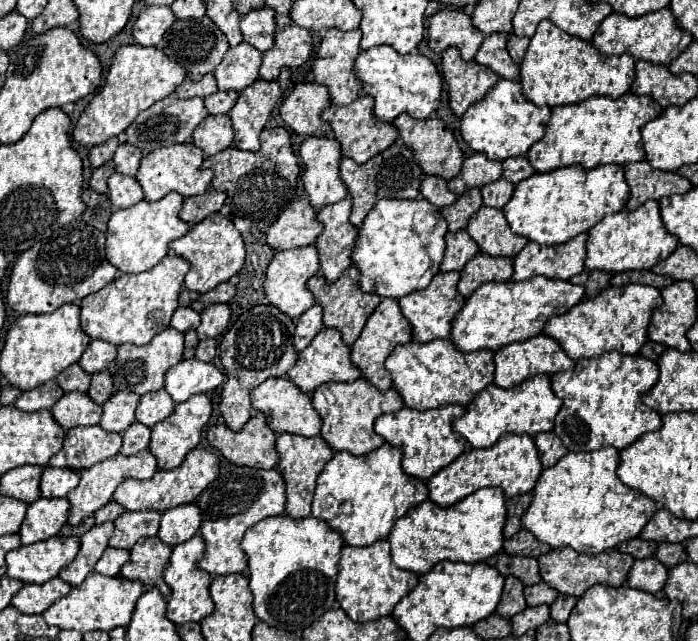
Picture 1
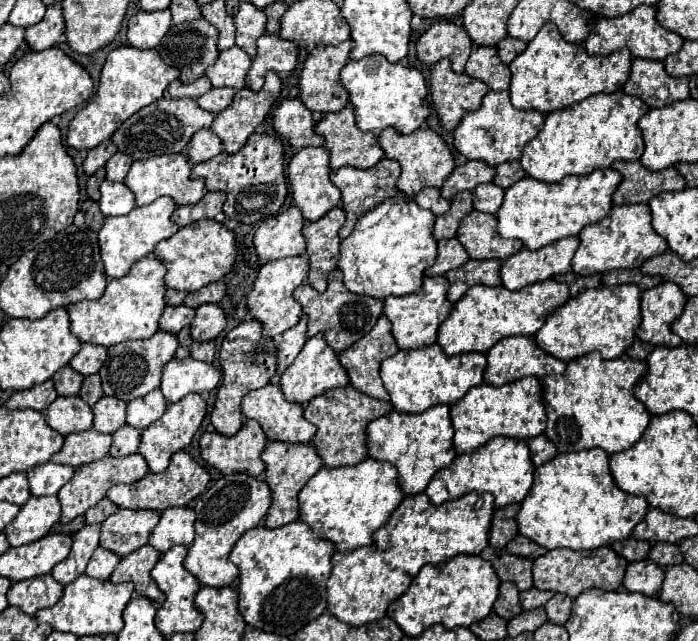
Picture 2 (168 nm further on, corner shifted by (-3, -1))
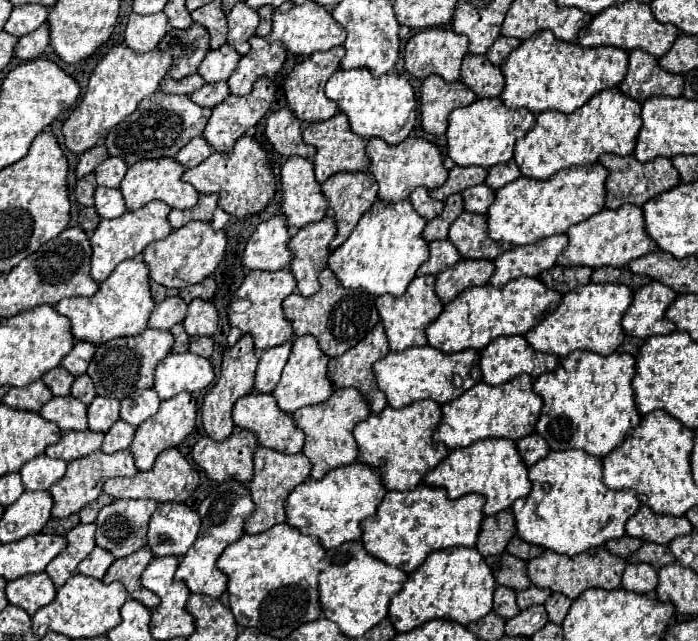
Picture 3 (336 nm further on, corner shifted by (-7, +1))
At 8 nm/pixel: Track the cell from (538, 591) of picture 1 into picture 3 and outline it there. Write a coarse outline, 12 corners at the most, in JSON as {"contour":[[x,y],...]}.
{"contour":[[531,586],[517,592],[517,606],[529,606],[543,604],[551,596],[549,590]]}

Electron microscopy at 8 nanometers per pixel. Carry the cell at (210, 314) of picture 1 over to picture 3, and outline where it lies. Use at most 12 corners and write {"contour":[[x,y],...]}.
{"contour":[[195,298],[183,320],[189,336],[213,336],[219,314],[213,302]]}

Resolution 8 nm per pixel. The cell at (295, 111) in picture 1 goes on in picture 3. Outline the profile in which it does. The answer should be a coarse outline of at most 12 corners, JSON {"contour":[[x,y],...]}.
{"contour":[[289,108],[271,112],[265,138],[281,156],[315,156]]}

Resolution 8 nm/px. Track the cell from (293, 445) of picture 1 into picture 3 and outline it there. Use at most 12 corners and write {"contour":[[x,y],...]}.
{"contour":[[257,448],[247,534],[285,522],[283,500],[309,478],[307,456]]}

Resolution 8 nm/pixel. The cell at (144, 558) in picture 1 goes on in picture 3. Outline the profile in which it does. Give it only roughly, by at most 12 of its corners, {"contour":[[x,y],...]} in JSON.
{"contour":[[147,546],[111,564],[103,584],[123,582],[127,594],[153,610],[159,598],[139,584],[153,560]]}

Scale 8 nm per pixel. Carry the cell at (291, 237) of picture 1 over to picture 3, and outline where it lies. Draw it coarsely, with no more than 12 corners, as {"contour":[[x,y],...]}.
{"contour":[[277,214],[257,226],[241,256],[249,270],[287,268],[287,224]]}

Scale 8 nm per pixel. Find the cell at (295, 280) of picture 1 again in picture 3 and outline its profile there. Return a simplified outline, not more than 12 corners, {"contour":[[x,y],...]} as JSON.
{"contour":[[289,270],[249,272],[231,296],[231,328],[255,350],[293,338],[281,302],[295,290]]}

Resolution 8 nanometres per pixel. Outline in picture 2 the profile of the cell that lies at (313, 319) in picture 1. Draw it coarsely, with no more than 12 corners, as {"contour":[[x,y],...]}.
{"contour":[[307,316],[279,336],[277,374],[297,358],[307,342]]}

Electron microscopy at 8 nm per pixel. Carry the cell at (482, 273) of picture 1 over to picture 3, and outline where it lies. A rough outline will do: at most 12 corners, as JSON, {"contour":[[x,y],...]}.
{"contour":[[459,260],[437,274],[435,294],[447,304],[487,284],[491,260]]}

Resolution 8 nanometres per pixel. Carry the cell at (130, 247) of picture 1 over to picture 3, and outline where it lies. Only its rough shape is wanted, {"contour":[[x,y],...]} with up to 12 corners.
{"contour":[[155,200],[101,220],[89,238],[91,278],[171,234],[167,204]]}

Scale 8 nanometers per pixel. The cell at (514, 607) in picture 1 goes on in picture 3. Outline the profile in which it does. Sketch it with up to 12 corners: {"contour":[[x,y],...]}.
{"contour":[[495,590],[493,612],[505,620],[519,614],[515,590]]}

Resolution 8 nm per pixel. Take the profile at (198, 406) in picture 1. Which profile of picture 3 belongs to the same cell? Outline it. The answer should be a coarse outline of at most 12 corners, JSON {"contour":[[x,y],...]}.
{"contour":[[181,392],[137,426],[129,452],[151,470],[161,450],[195,430],[197,404]]}

